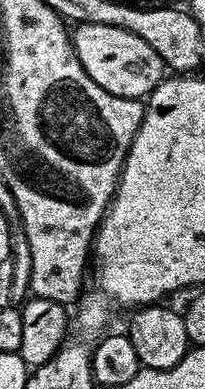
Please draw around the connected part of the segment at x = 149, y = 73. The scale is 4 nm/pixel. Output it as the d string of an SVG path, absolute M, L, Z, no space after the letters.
M78 23L72 28L71 42L83 69L87 69L87 77L91 77L99 89L107 89L107 93L115 97L144 100L166 78L167 68L159 53L155 53L143 37L127 29L119 29L115 25Z

